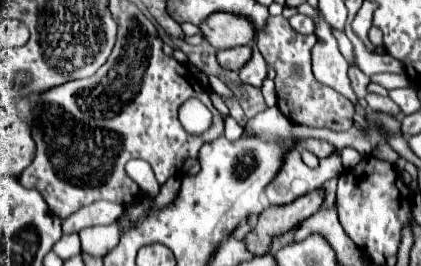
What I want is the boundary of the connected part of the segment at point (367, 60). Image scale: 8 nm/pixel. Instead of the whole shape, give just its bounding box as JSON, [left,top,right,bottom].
[346,26,404,76]

